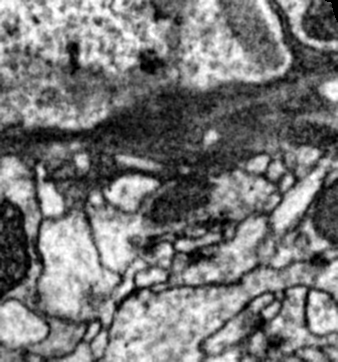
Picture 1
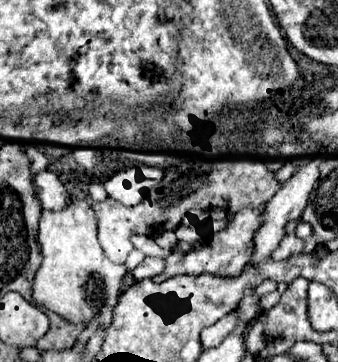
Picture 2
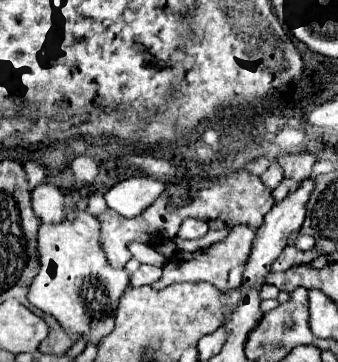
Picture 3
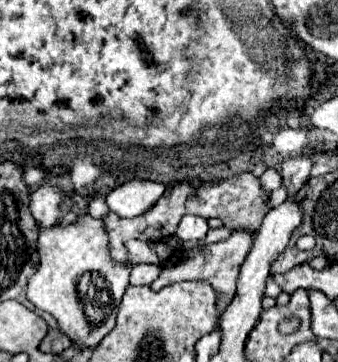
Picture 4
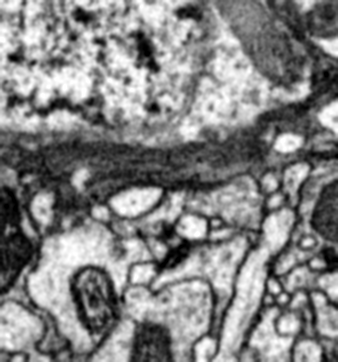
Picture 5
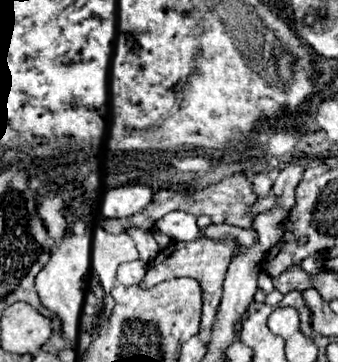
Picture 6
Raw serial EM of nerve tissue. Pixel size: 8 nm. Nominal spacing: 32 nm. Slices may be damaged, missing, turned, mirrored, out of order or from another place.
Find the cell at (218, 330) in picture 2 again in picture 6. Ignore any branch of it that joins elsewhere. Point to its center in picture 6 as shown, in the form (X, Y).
(193, 351)

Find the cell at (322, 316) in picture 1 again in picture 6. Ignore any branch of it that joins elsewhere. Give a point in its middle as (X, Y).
(325, 322)

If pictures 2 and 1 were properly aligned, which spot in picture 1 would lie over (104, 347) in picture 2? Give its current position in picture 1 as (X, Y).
(104, 351)

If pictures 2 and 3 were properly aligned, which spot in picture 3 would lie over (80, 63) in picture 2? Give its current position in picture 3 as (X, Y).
(81, 50)

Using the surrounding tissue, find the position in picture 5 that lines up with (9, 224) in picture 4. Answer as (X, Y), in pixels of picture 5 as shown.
(9, 224)

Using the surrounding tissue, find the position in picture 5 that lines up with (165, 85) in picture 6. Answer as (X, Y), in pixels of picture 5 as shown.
(178, 87)

